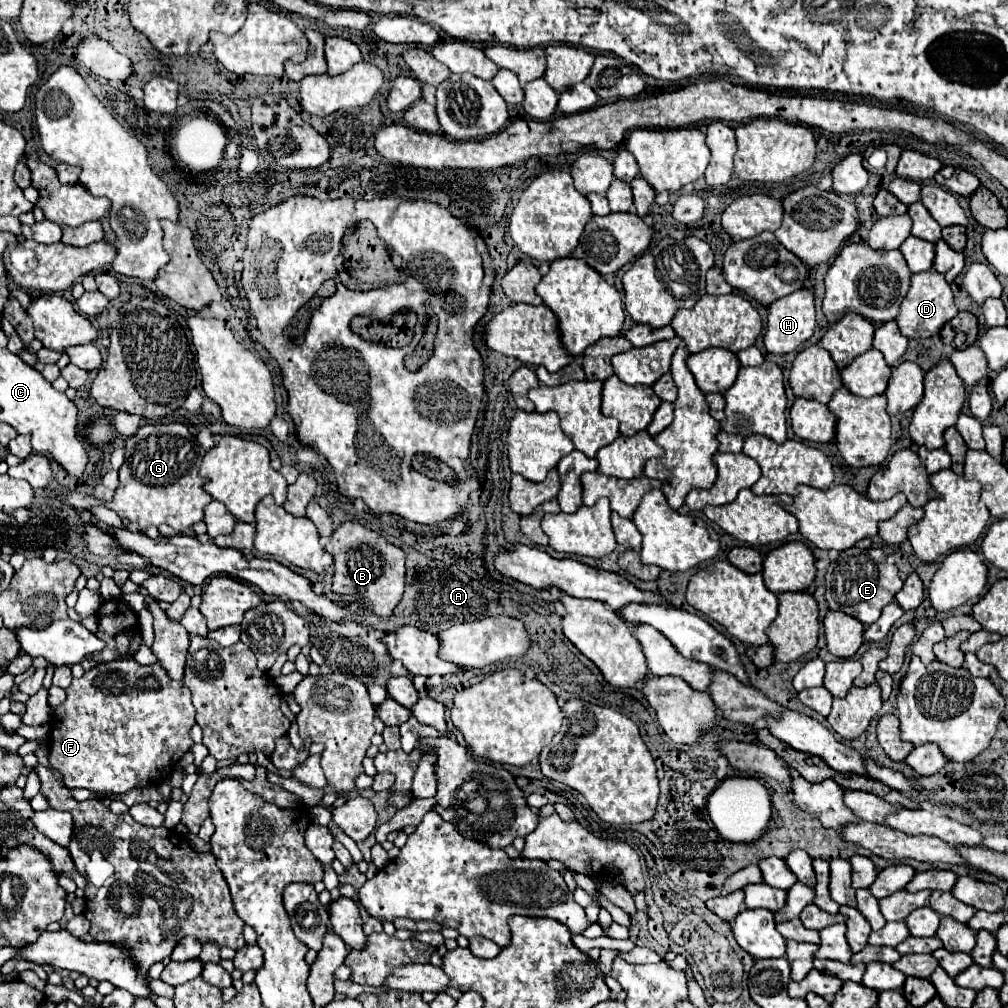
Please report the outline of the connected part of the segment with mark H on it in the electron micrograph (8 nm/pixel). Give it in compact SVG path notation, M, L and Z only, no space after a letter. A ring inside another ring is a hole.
M802 288L778 298L768 308L764 348L772 354L788 354L802 346L816 328L816 308L810 290Z

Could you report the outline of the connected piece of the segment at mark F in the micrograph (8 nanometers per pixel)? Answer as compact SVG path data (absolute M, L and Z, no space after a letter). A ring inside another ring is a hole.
M132 658L94 666L82 678L74 678L66 690L66 700L50 716L48 762L62 774L68 788L86 788L100 796L124 794L132 788L162 784L176 762L190 750L190 728L194 726L194 706L188 688L172 680L160 664L142 666Z

